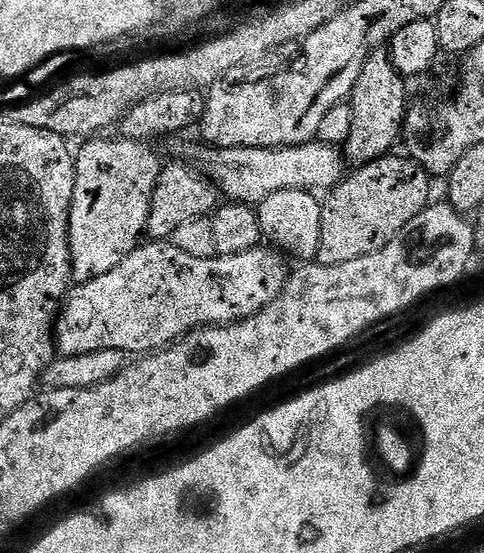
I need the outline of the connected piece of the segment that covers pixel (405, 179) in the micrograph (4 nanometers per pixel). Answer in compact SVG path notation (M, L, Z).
M389 153L384 156L383 159L375 159L373 163L368 163L364 167L357 167L355 170L351 172L353 175L349 177L349 179L344 179L341 181L340 184L337 185L336 188L333 189L332 192L329 193L328 196L323 196L322 202L320 204L320 208L322 209L322 237L318 237L318 253L315 257L315 262L321 263L322 265L326 265L329 267L330 265L342 265L346 261L358 261L358 257L370 257L370 253L378 253L378 249L382 249L387 243L390 241L394 241L394 237L398 232L403 229L406 225L410 225L410 221L414 221L414 217L418 217L418 213L422 213L425 209L425 207L429 206L430 198L428 199L428 194L431 193L432 187L428 182L430 182L430 176L428 172L421 169L421 167L417 163L413 163L411 159L405 157L403 154L400 153Z

